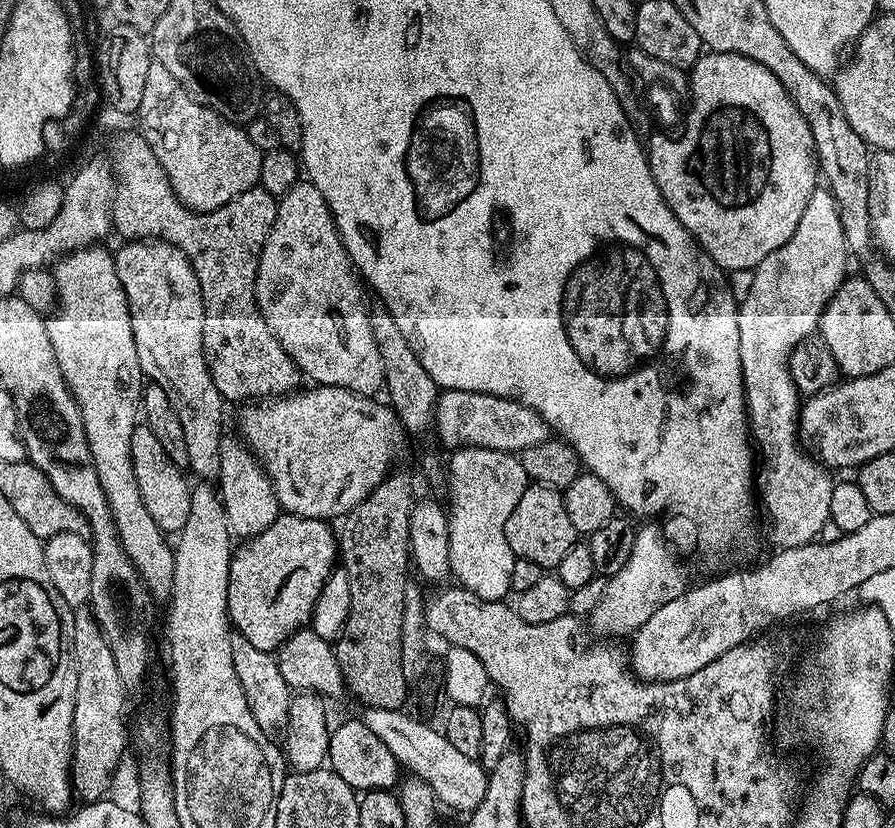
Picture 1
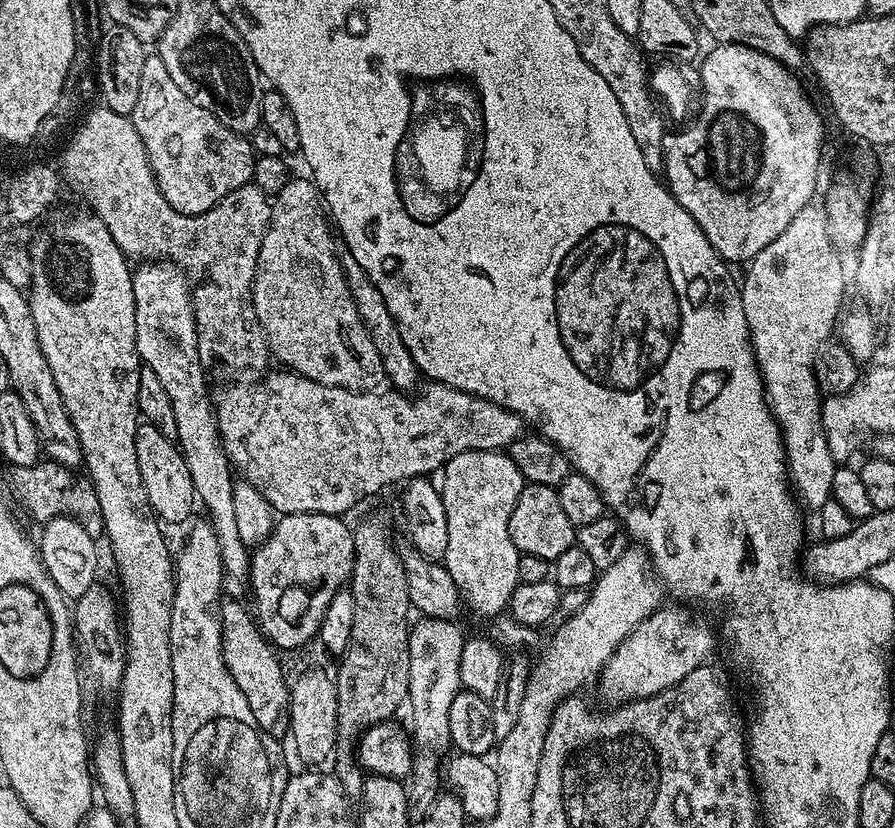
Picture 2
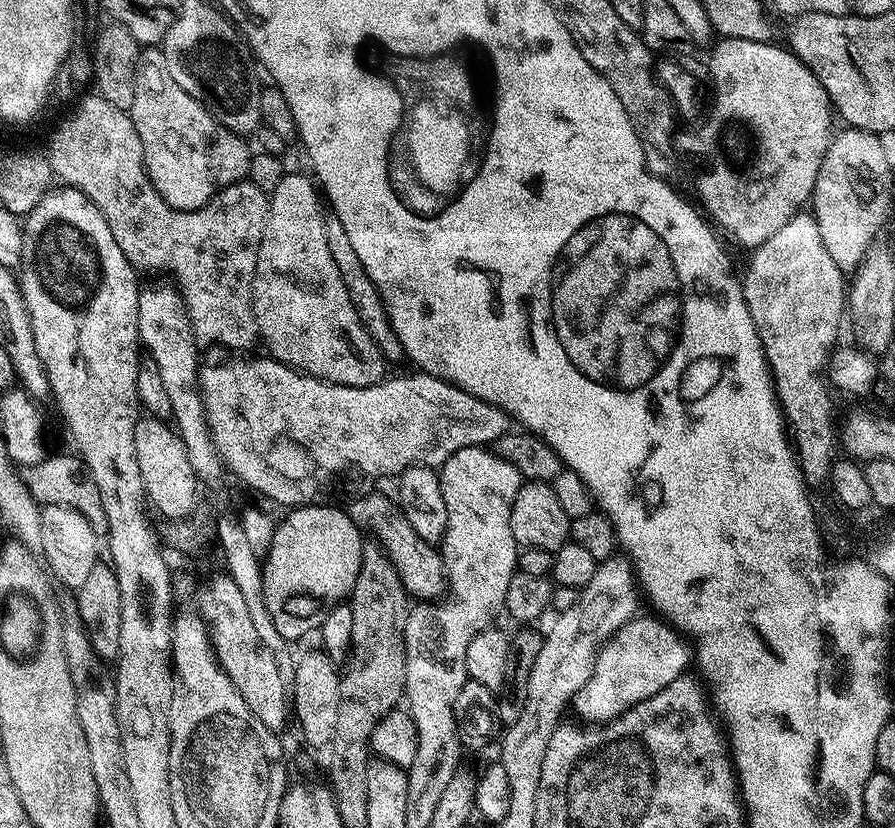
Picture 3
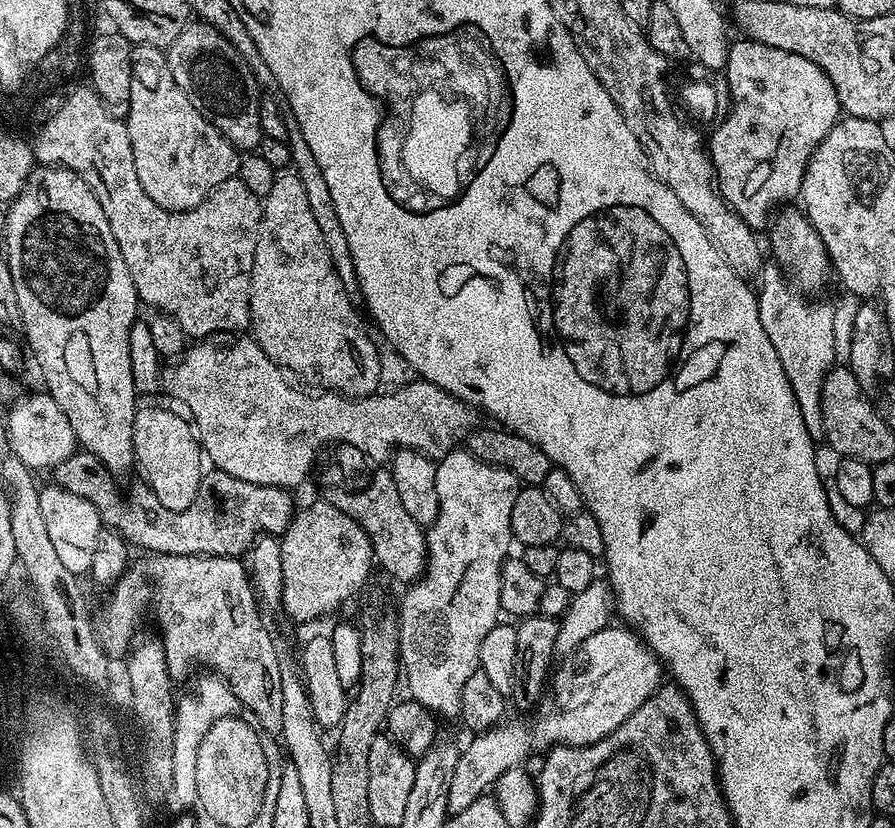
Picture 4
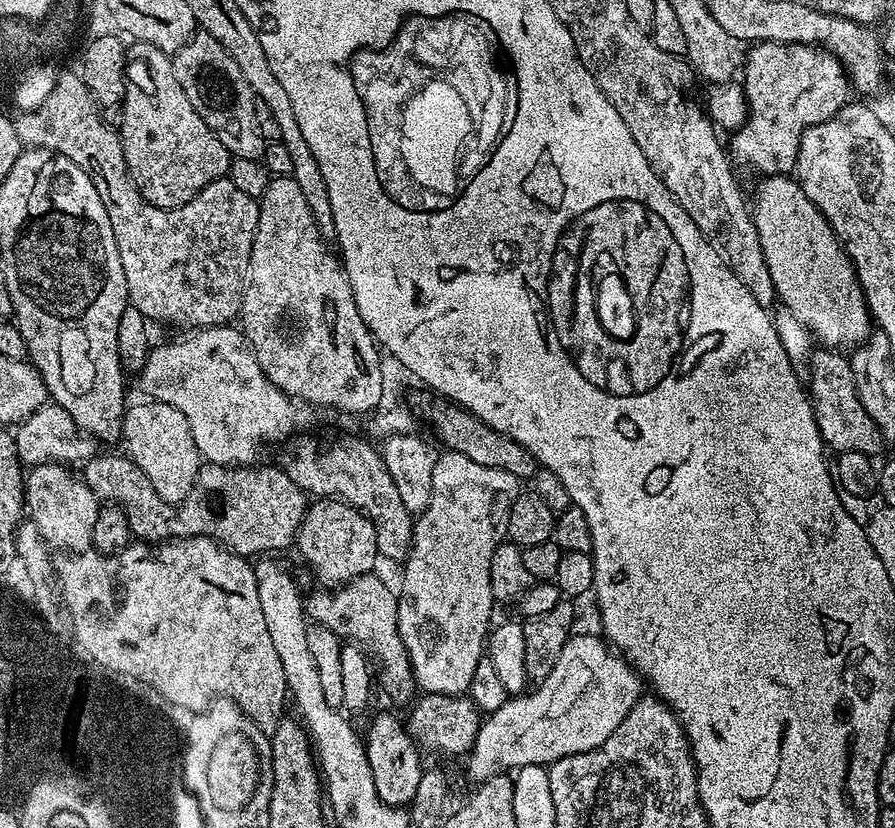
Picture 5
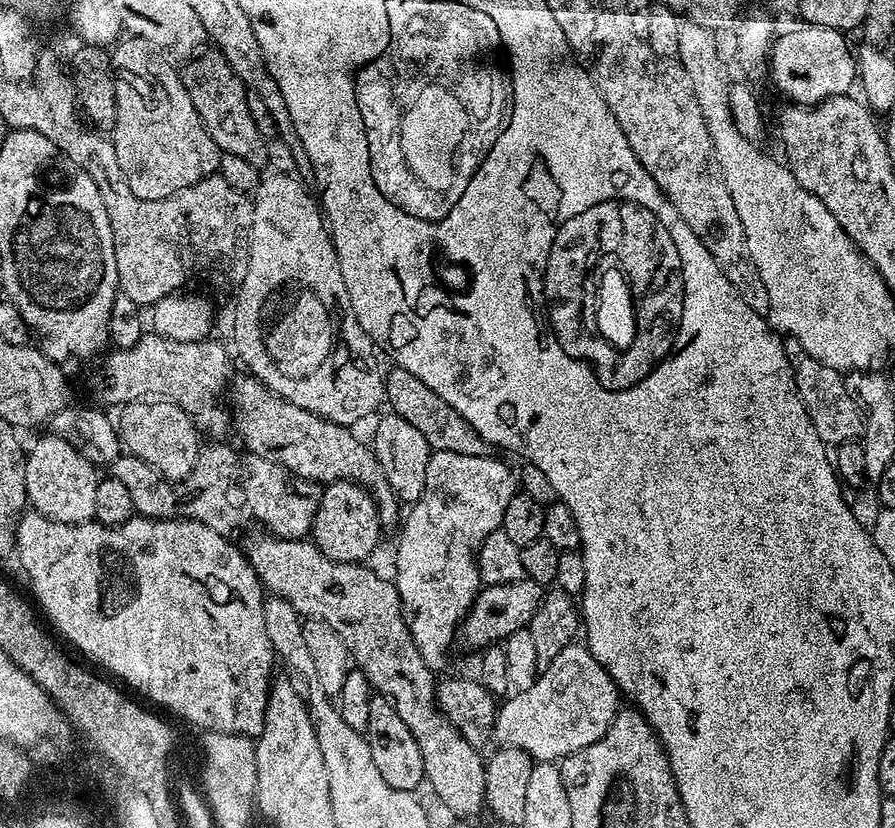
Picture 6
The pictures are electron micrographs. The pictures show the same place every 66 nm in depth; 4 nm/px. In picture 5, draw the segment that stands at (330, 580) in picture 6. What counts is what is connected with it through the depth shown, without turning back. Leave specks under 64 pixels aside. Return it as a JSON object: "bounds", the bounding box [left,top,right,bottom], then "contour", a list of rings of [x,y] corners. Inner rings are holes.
{"bounds":[307,574,418,705],"contour":[[[367,574],[354,577],[331,590],[319,591],[307,597],[307,619],[334,630],[341,641],[359,644],[374,661],[379,687],[380,684],[384,687],[385,694],[394,703],[407,705],[417,695],[418,687],[406,646],[398,634],[398,596],[393,585],[391,588],[386,581]]]}

